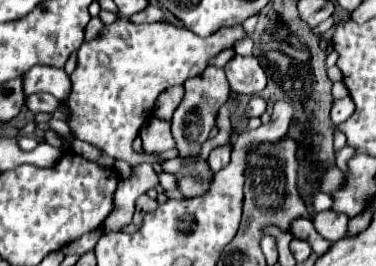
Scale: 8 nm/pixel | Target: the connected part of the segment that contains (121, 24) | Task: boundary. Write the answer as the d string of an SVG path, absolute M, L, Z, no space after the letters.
M120 18L106 26L100 38L80 46L78 64L70 76L72 92L60 102L60 108L56 110L56 116L52 114L52 118L66 122L74 138L94 144L115 160L124 160L134 166L140 163L162 164L160 160L163 159L155 154L139 154L132 150L132 140L146 118L150 118L158 94L198 76L208 68L212 58L226 48L234 48L234 44L242 38L246 38L242 24L220 28L208 38L202 38L188 28L168 22L132 24L128 18Z

